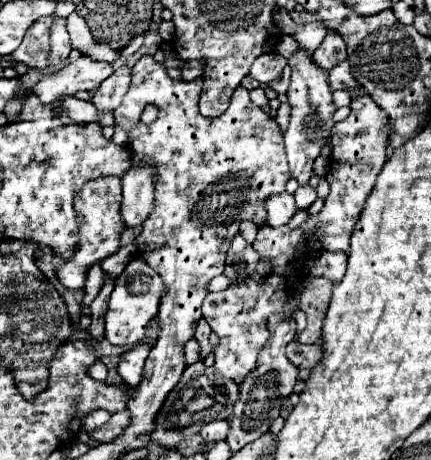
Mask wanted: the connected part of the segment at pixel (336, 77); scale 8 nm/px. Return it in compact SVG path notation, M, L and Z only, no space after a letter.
M348 61L338 63L332 71L328 71L328 77L330 77L330 87L332 87L332 91L336 91L336 89L346 89L346 91L350 91L352 87L360 87L360 83L356 83L356 79L354 79L352 73L350 73Z

